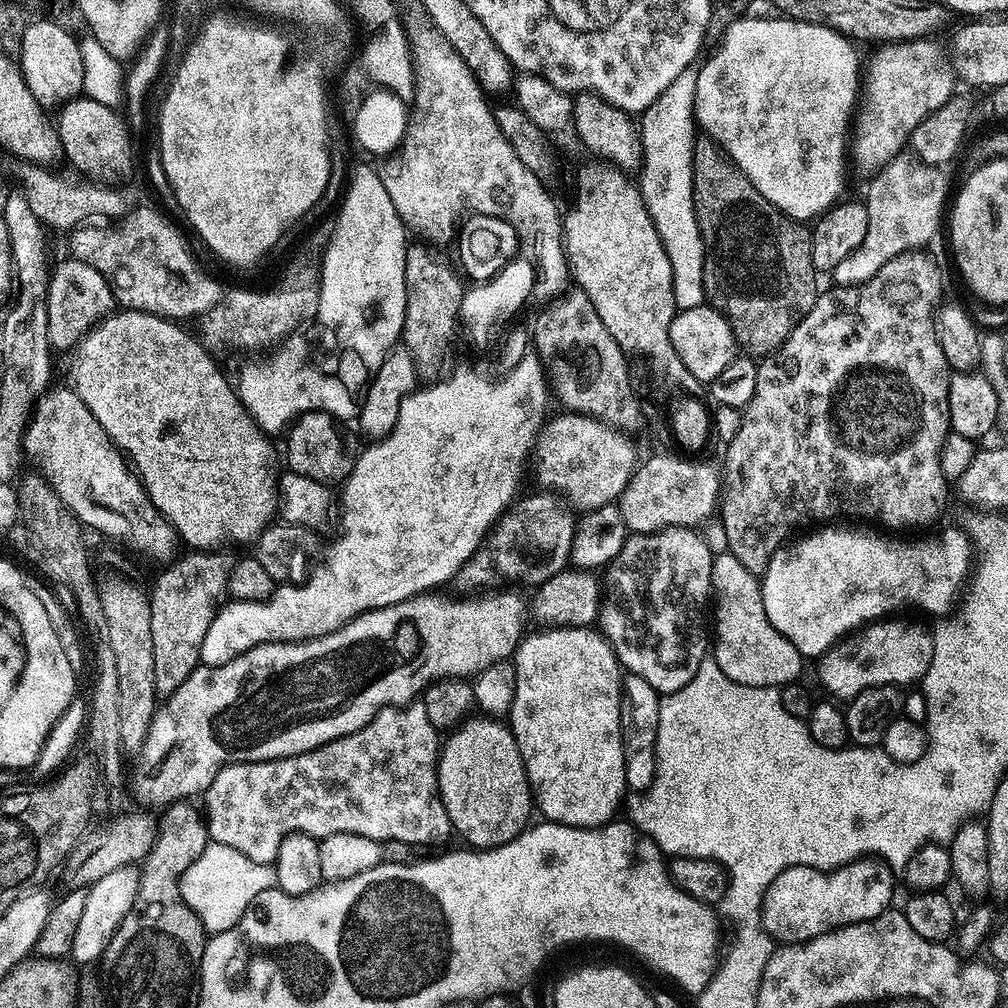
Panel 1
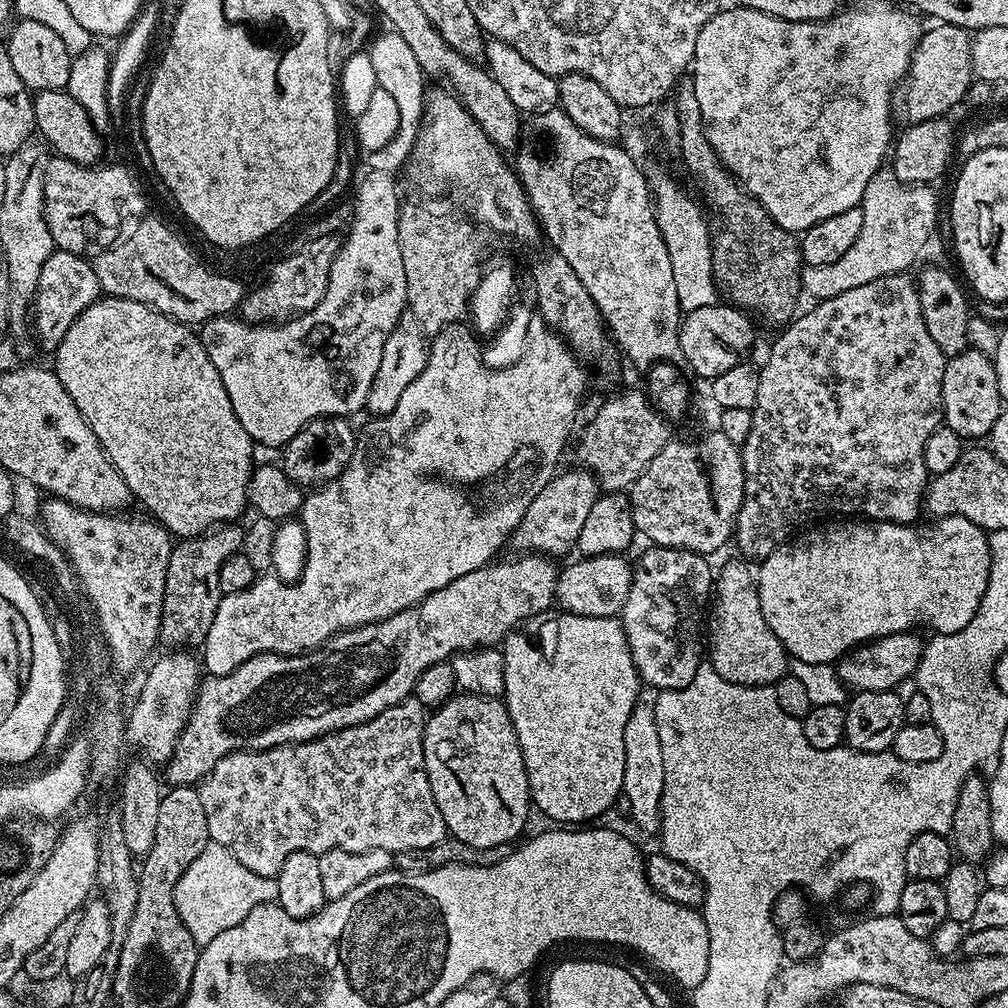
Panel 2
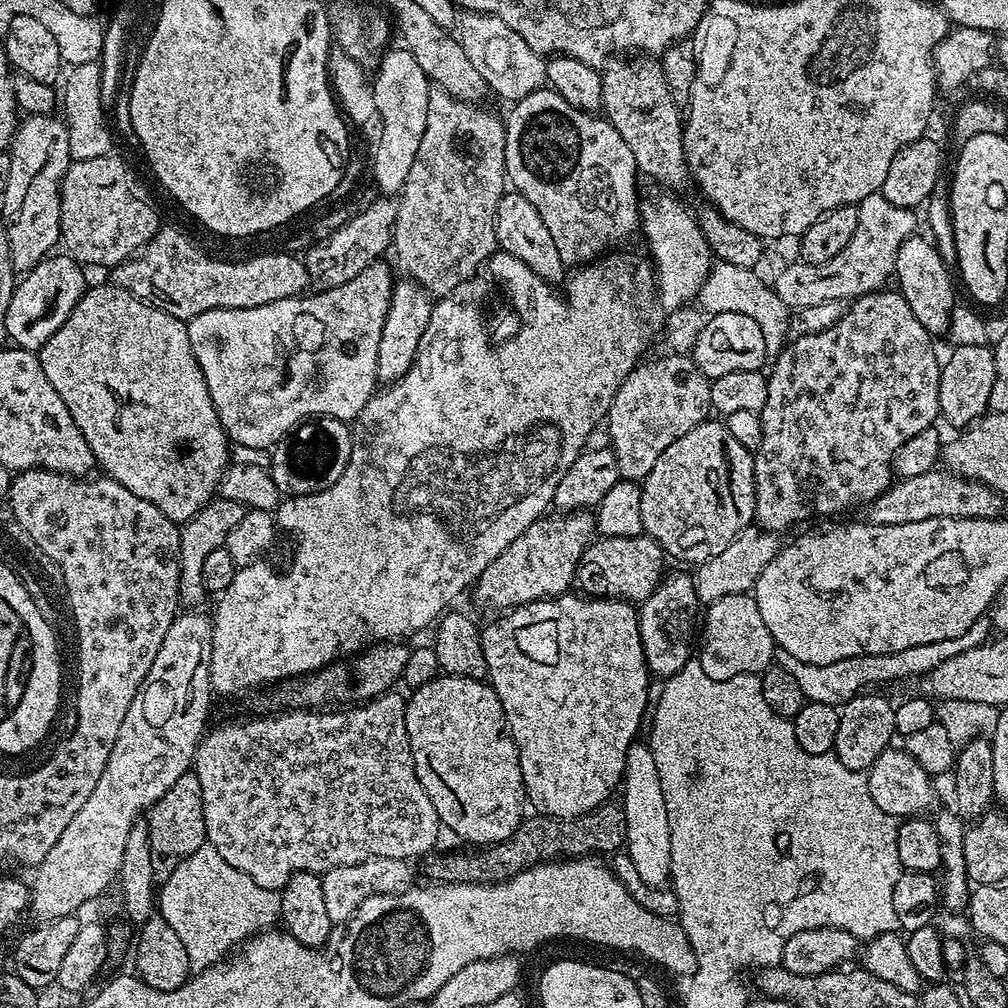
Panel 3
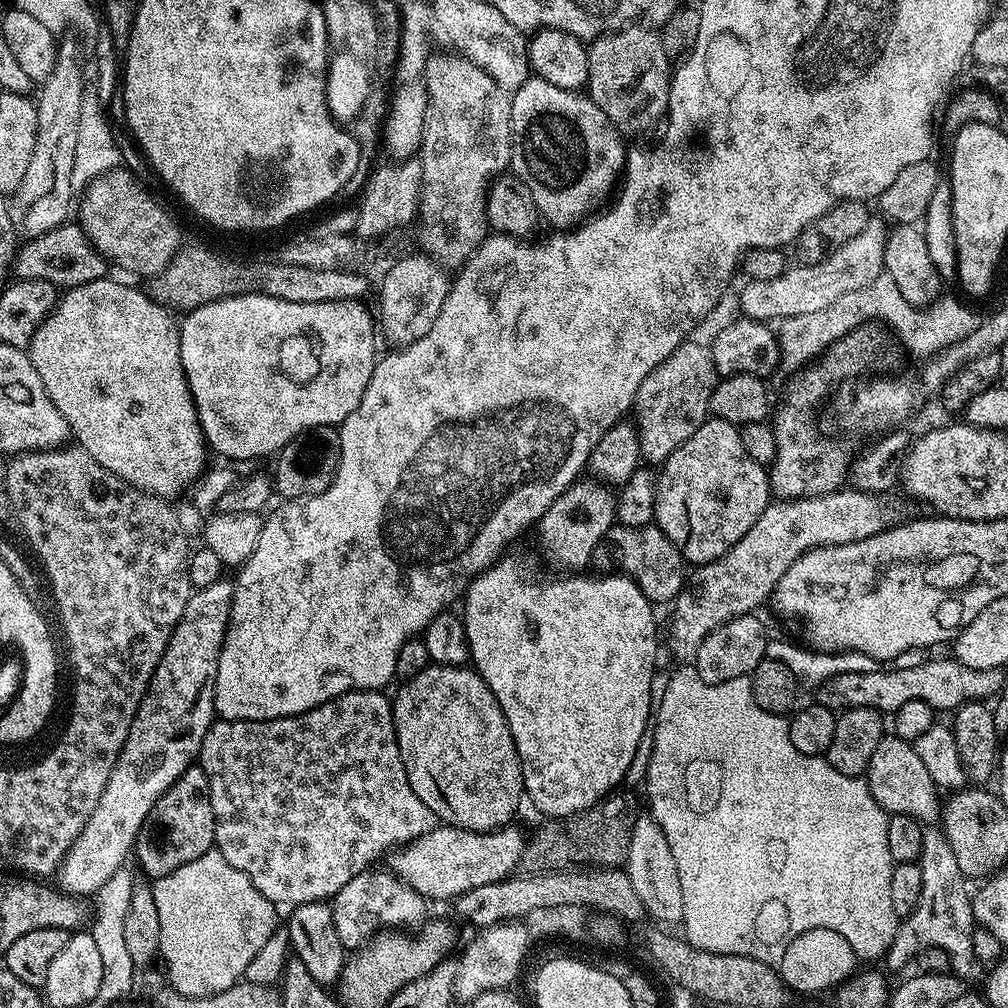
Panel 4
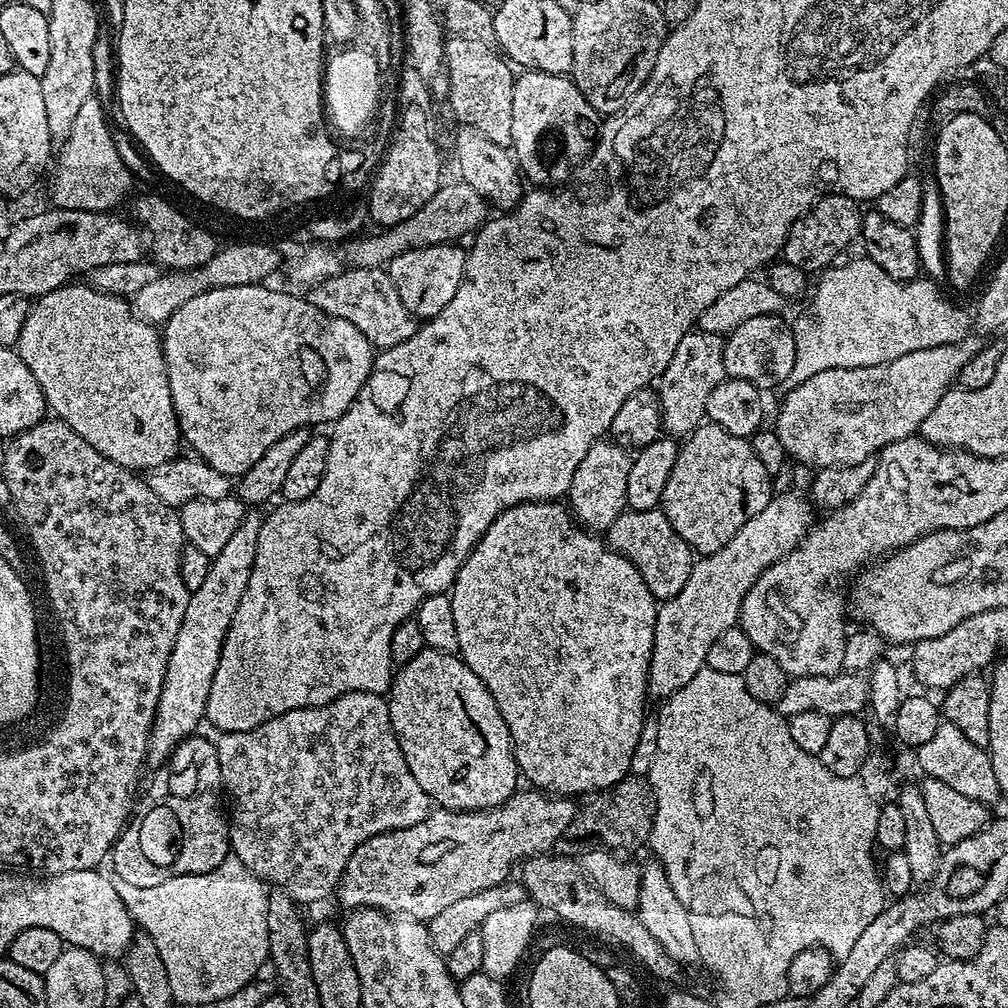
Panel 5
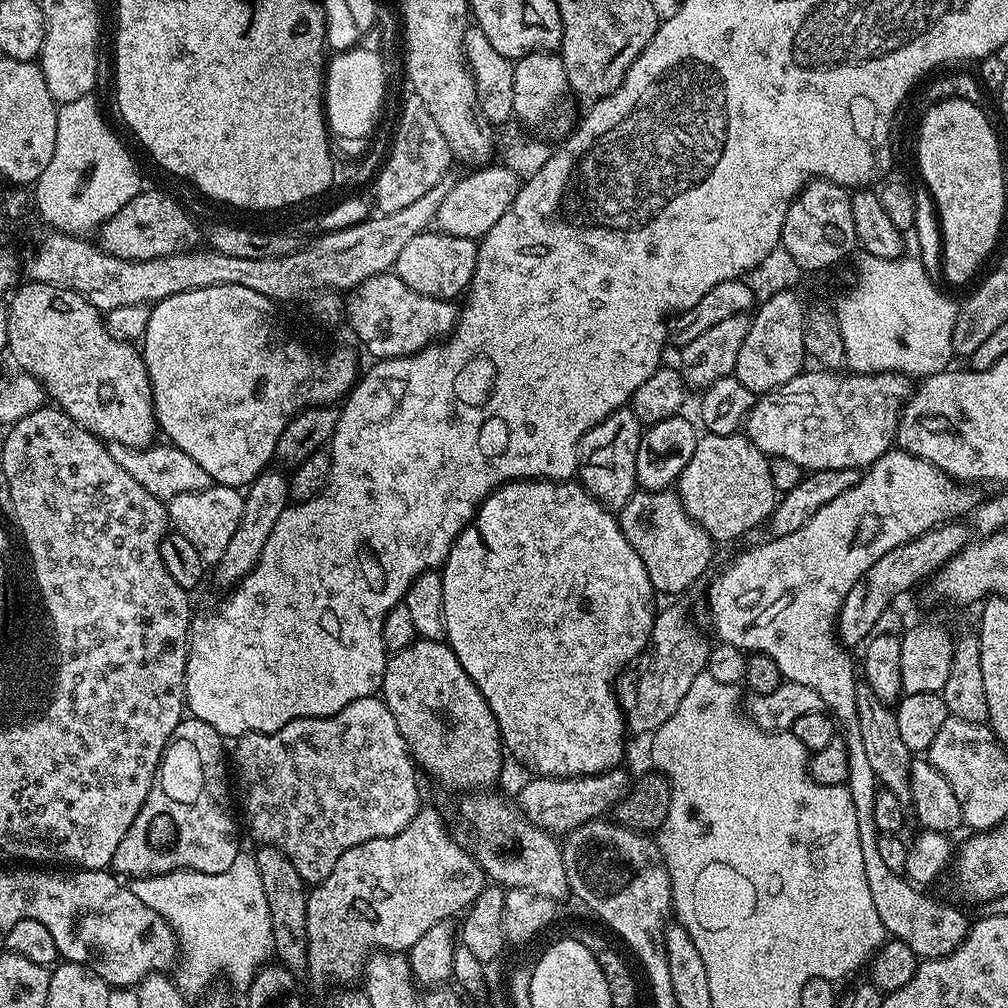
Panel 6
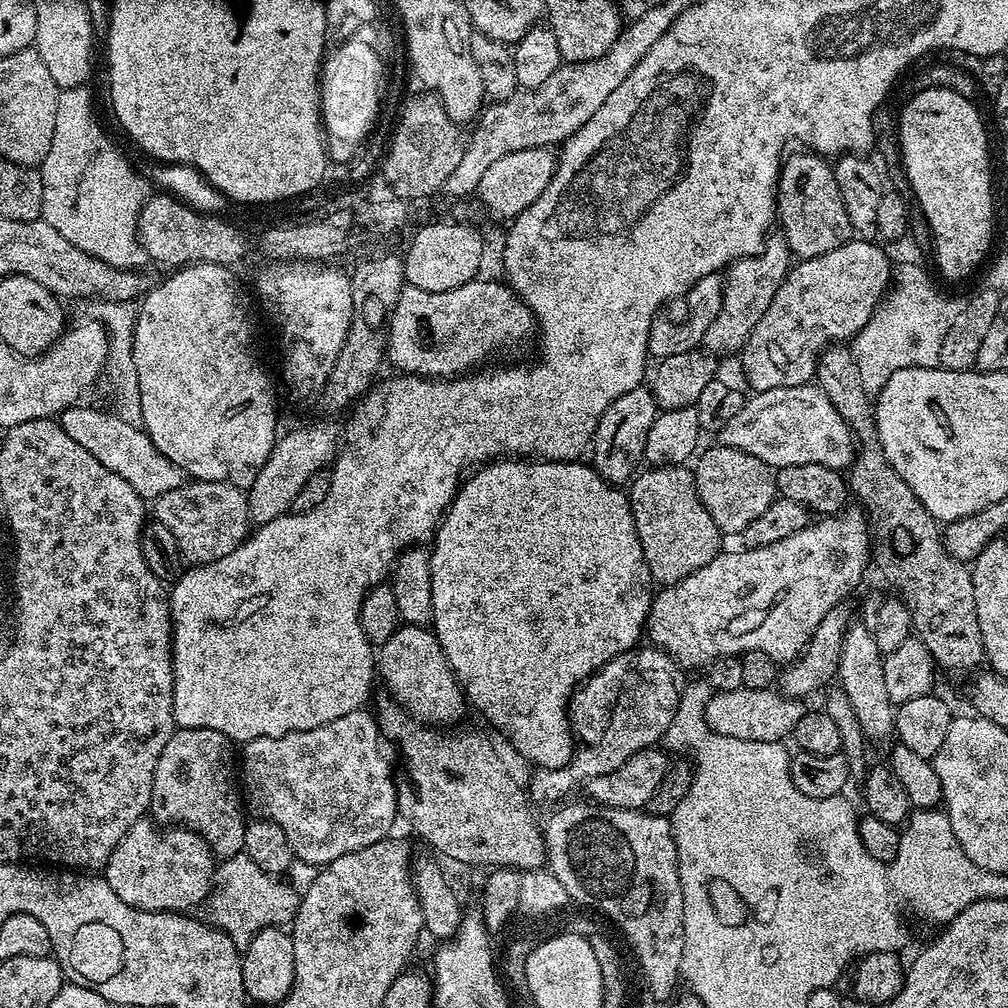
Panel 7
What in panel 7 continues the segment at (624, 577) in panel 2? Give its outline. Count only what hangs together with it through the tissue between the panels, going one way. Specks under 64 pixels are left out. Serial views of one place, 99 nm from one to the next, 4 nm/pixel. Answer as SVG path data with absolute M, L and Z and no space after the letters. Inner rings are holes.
M666 464L652 466L647 470L649 472L641 471L631 481L627 489L628 501L634 526L638 530L638 542L642 542L642 554L646 558L646 566L650 570L653 581L660 586L671 586L682 582L682 578L694 574L694 570L702 570L706 562L720 555L722 533L714 518L706 510L706 506L702 506L698 498L696 478L691 467L682 464Z

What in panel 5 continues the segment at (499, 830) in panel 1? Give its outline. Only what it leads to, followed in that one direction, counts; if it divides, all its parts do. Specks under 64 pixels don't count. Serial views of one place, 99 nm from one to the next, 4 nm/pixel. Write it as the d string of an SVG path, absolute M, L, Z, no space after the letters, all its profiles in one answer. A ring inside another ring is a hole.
M426 646L416 657L410 658L410 662L401 664L395 669L386 699L390 710L390 722L394 734L398 738L402 758L406 758L406 766L410 766L410 774L414 774L414 782L418 782L418 786L422 786L422 790L426 790L428 799L433 805L449 808L451 812L484 812L487 808L502 806L518 791L516 780L521 779L520 769L516 767L516 755L512 749L510 730L498 710L498 702L494 702L494 698L490 694L490 690L486 690L482 678L478 678L478 674L474 674L474 670L470 670L470 666L466 666L466 662L459 655Z

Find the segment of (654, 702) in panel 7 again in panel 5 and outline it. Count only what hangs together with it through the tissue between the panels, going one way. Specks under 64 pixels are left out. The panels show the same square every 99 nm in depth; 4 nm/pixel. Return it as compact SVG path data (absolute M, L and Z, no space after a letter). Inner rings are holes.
M784 492L781 496L780 493L773 495L772 500L766 502L766 507L759 514L750 517L742 526L742 530L738 530L738 534L734 534L734 538L730 538L730 542L722 546L722 550L701 555L693 563L690 578L686 578L686 586L682 586L682 590L678 590L674 598L663 601L657 607L654 650L648 667L649 697L672 696L678 690L682 690L682 686L686 686L686 682L690 682L690 678L694 678L698 670L705 668L710 646L714 646L714 642L718 642L718 638L722 638L726 630L737 627L742 604L746 594L754 586L754 582L758 582L758 578L767 568L774 566L774 562L778 562L783 556L793 552L803 542L804 535L811 530L814 523L814 517L812 517L814 508L805 497L804 500L792 492Z

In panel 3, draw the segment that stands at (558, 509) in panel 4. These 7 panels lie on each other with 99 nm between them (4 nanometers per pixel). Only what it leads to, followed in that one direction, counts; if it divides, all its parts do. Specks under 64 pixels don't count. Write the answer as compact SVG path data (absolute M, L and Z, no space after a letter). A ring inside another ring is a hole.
M588 510L552 515L545 514L526 526L526 530L482 570L474 585L476 600L482 607L511 610L519 604L565 595L573 587L578 562L597 535L596 518Z

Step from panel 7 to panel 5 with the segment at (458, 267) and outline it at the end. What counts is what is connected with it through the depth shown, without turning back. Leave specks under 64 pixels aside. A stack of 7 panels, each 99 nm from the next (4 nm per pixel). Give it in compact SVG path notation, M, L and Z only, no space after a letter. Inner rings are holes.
M451 242L406 250L387 263L388 277L390 282L394 282L394 290L398 290L398 298L402 298L402 306L417 321L433 320L446 306L446 302L458 294L458 282L462 282L466 266L465 249L459 246L459 243Z

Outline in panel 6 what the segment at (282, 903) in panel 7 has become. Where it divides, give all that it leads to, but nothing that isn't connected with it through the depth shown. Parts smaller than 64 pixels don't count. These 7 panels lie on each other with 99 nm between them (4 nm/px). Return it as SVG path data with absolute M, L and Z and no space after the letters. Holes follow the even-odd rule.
M241 854L234 858L234 862L230 862L230 870L222 874L202 874L187 870L168 872L164 876L133 879L130 887L134 894L138 894L138 898L142 898L142 902L146 902L146 906L150 906L150 910L154 910L170 925L176 935L178 959L174 965L174 981L188 998L203 997L209 991L207 988L215 982L216 976L225 976L240 990L247 989L257 970L273 951L270 908L266 904L262 880L252 854Z

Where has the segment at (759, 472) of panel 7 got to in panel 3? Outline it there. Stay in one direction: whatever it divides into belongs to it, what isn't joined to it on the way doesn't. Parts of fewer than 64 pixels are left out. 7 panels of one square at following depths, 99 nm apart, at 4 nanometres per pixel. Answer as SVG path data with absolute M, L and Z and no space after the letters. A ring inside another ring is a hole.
M709 418L694 426L690 434L682 434L678 442L666 446L654 462L654 470L644 477L642 490L643 535L654 538L669 557L685 560L691 566L706 563L714 554L722 554L743 528L753 523L756 515L756 483L754 482L754 456L742 442L730 434L727 423Z

